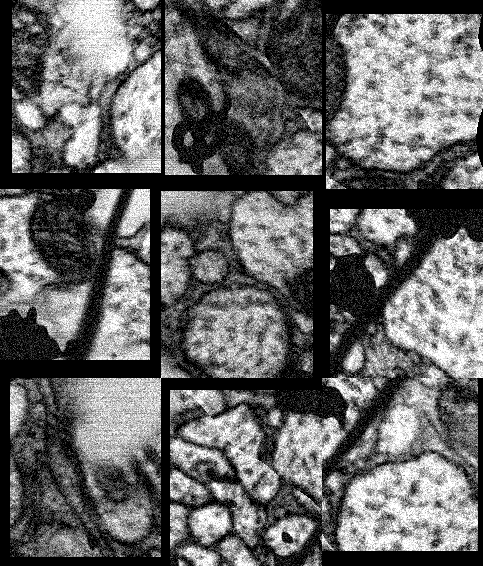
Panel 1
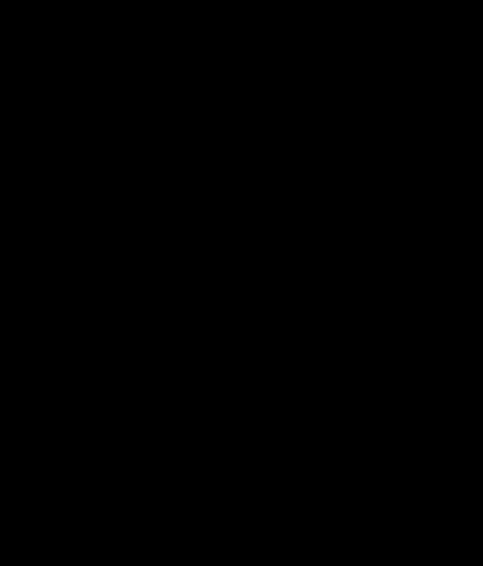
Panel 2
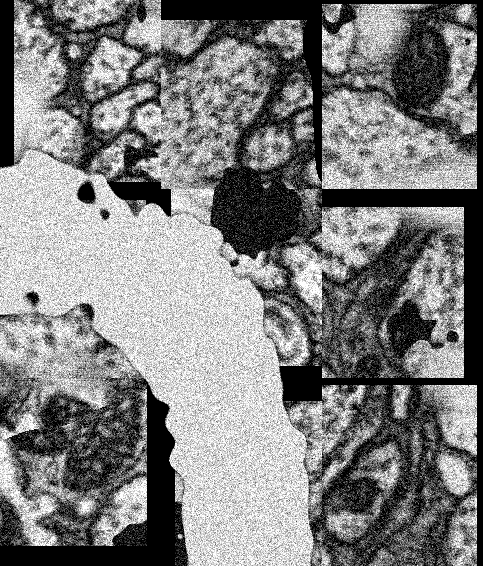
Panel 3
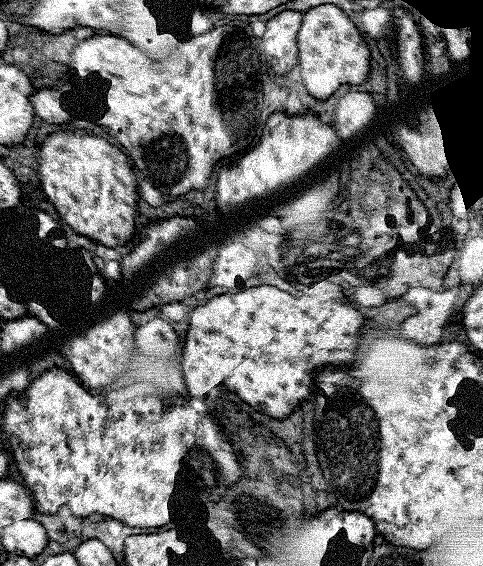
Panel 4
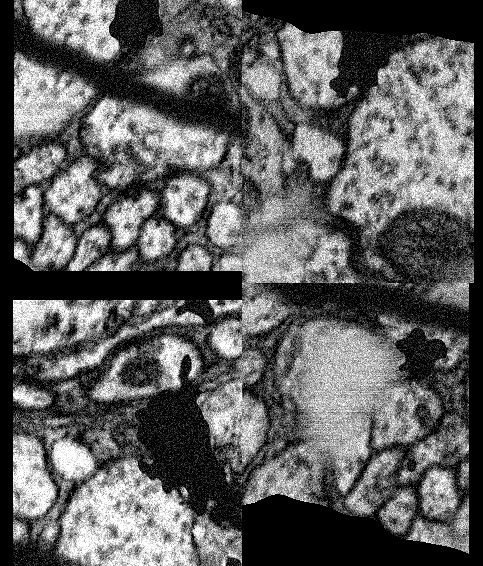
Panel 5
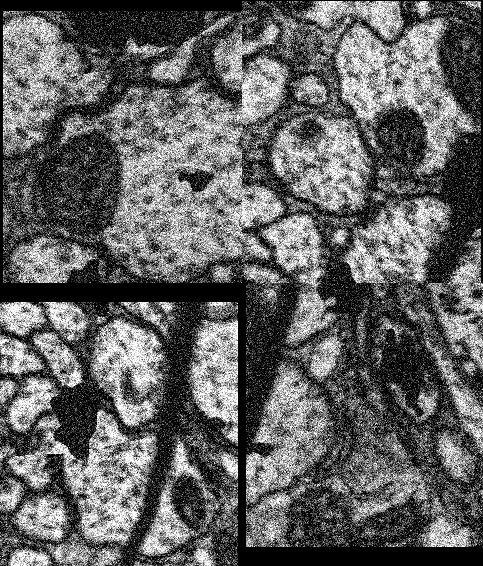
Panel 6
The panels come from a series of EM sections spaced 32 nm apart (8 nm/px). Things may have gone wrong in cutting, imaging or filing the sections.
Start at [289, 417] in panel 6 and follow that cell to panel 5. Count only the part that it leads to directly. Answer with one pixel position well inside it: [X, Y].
[130, 543]

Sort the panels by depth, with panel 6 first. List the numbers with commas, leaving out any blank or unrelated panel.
6, 3, 4, 1, 5

